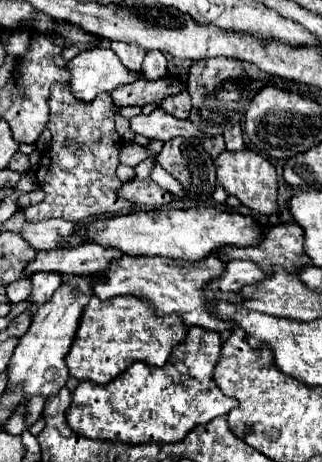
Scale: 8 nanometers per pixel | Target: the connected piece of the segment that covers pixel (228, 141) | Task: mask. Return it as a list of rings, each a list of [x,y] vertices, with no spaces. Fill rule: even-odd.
[[[233,125],[231,129],[227,129],[223,133],[225,137],[225,145],[229,151],[243,151],[245,149],[245,141],[243,141],[243,131],[239,125]]]

